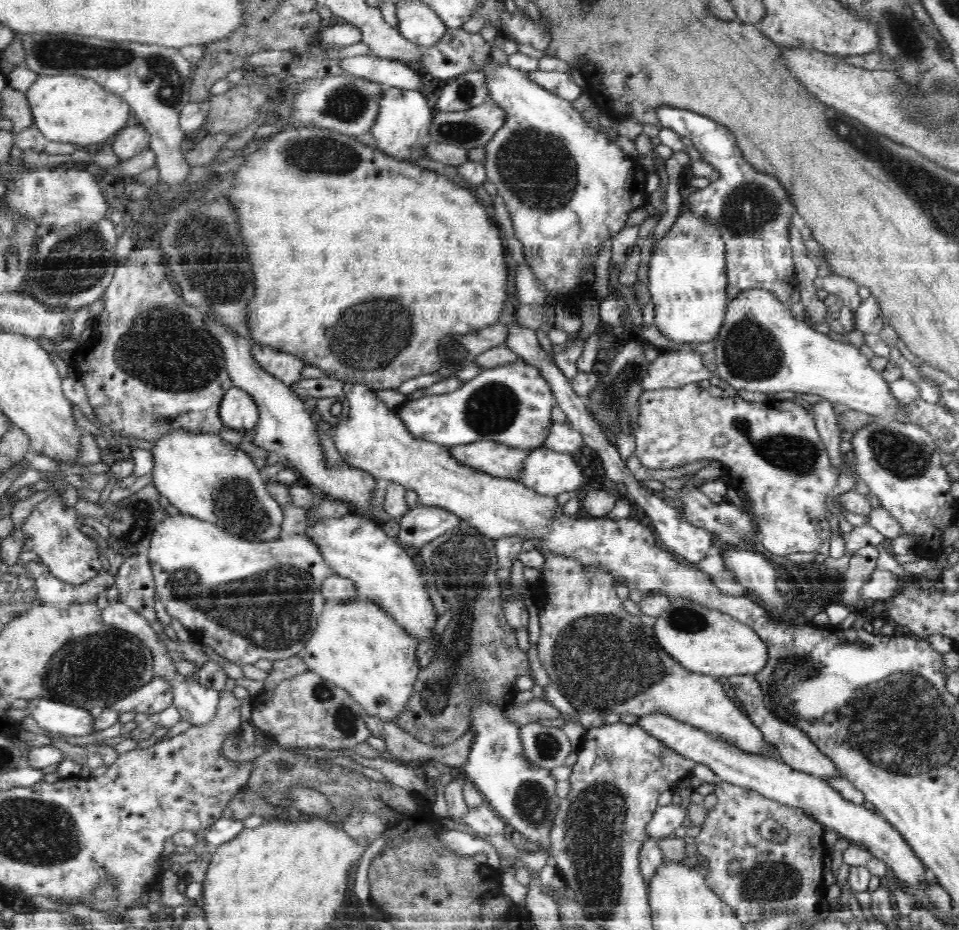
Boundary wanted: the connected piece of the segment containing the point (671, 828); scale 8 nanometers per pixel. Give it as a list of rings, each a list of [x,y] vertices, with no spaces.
[[[666,805],[656,807],[651,821],[645,828],[644,840],[648,838],[668,837],[672,832],[678,832],[684,818],[688,816],[688,810],[680,806]]]

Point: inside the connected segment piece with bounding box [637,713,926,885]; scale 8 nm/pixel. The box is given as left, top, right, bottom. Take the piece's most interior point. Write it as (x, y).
(776, 780)

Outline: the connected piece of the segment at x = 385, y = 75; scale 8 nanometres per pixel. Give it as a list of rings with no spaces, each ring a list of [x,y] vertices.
[[[376,55],[346,57],[340,66],[350,74],[382,83],[385,90],[401,88],[420,91],[420,74],[403,61]]]

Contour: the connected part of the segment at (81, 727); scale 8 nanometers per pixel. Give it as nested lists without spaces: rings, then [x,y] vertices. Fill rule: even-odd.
[[[32,698],[27,705],[38,726],[63,736],[94,734],[96,719],[89,710],[54,699]]]

